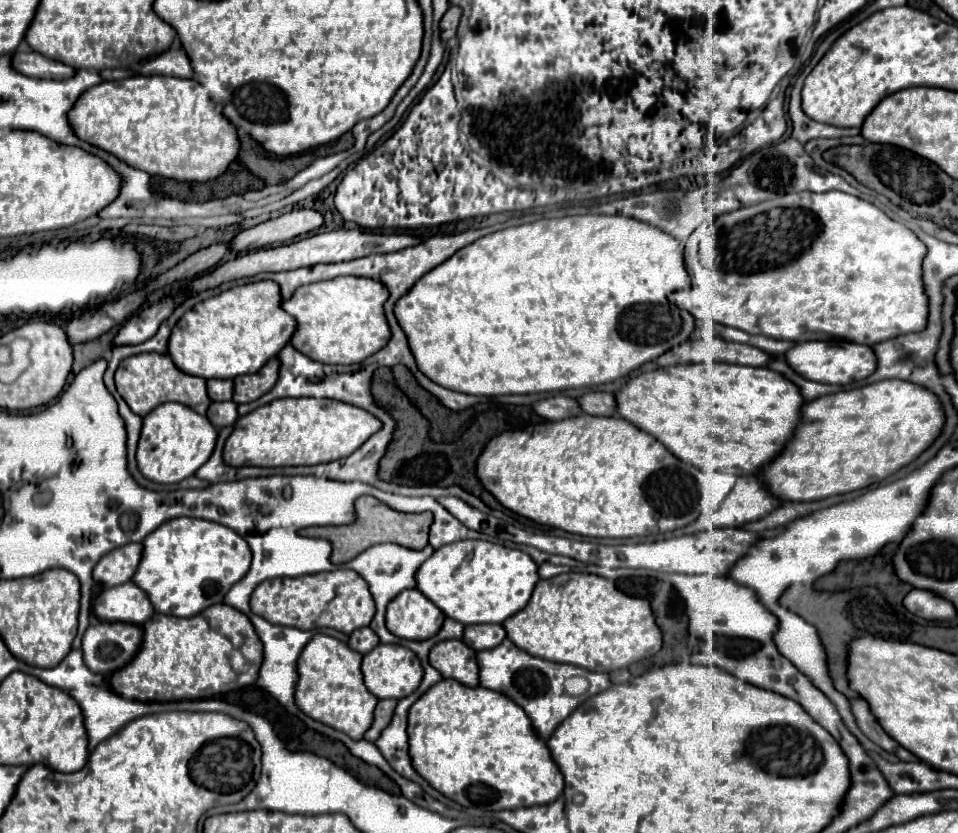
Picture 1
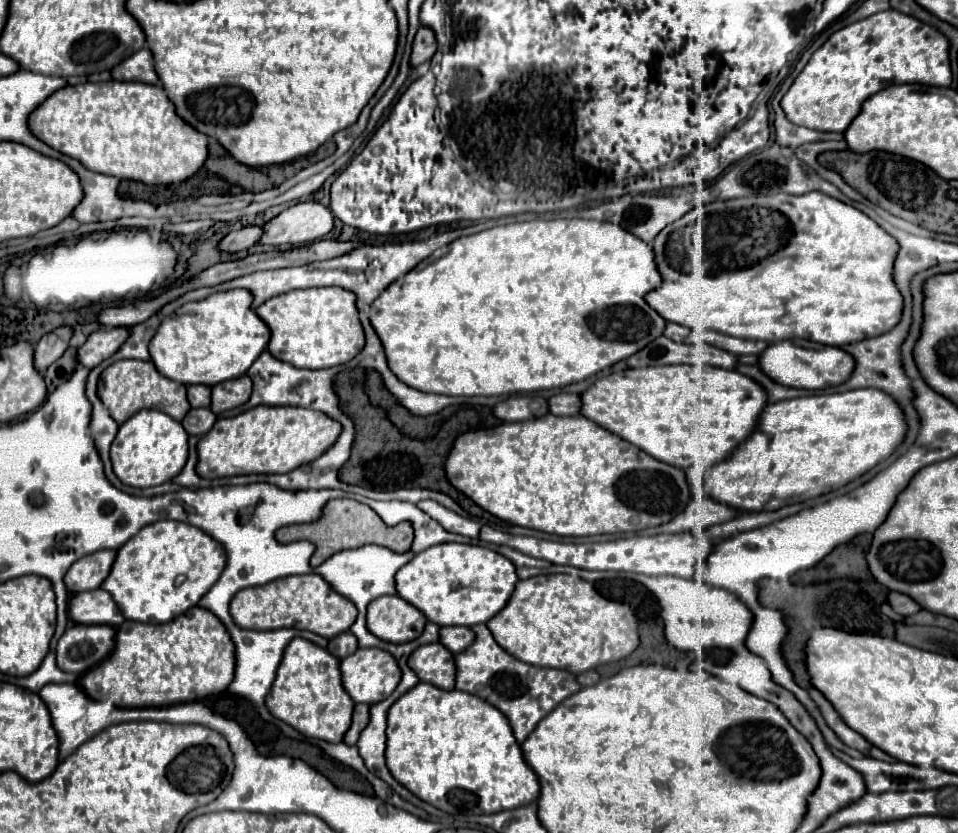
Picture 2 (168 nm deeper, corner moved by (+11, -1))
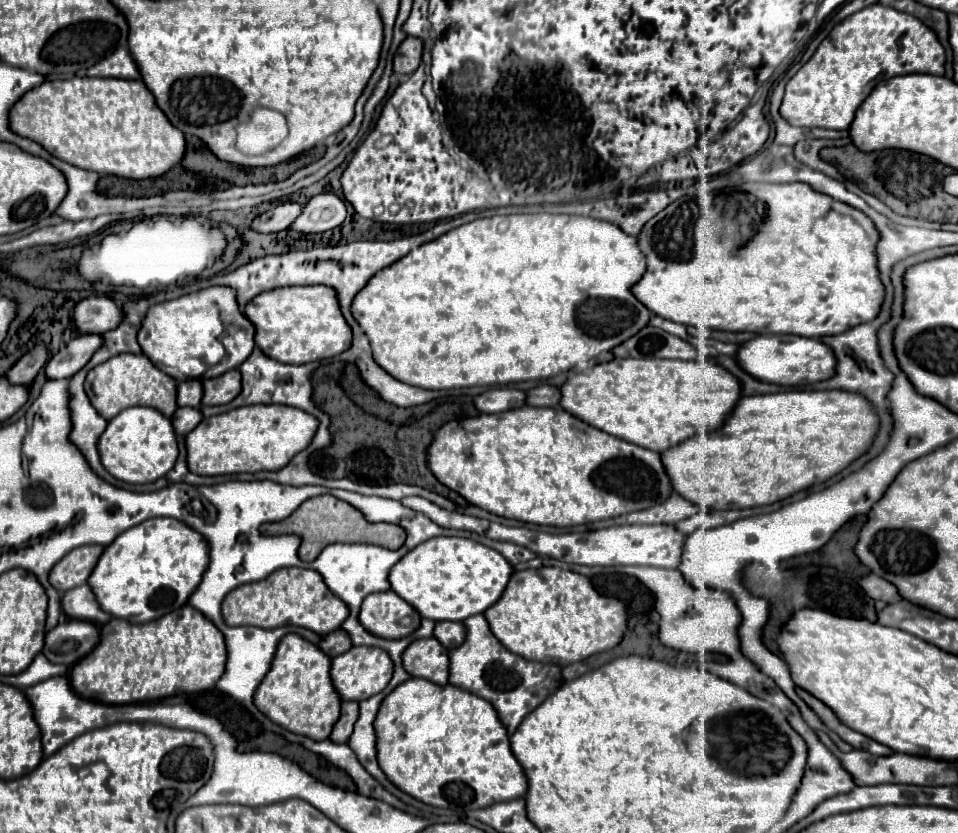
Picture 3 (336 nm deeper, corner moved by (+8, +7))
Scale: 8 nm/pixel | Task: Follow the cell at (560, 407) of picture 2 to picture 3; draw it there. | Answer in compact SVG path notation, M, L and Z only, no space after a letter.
M540 384L536 388L526 390L526 404L528 406L548 406L548 408L556 408L560 400L560 392L556 386L550 384Z

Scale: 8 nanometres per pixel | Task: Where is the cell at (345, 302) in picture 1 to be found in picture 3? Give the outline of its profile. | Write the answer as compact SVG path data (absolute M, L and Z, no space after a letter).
M288 286L252 298L242 314L254 324L254 342L268 358L284 364L306 364L332 358L352 344L352 332L338 308L336 292L326 286Z

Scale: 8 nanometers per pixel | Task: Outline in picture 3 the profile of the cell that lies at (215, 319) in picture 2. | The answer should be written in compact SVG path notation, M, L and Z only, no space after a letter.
M212 286L148 308L138 332L138 344L142 354L170 378L178 382L206 380L238 368L248 358L254 350L254 326L240 312L232 288Z

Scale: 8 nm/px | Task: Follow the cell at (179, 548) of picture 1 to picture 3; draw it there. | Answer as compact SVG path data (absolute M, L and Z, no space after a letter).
M150 518L122 532L104 548L88 586L104 612L132 624L144 624L182 608L200 584L208 560L208 544L198 532L174 518Z

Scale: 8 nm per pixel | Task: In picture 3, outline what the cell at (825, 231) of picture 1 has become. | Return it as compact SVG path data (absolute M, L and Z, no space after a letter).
M790 182L790 184L742 184L742 186L734 186L734 188L730 186L730 188L722 188L722 190L716 190L716 192L708 192L708 194L706 194L706 192L700 192L700 194L696 194L696 196L682 196L682 198L678 198L676 202L668 204L668 208L664 208L664 212L658 212L658 216L654 216L652 220L648 220L648 224L644 224L644 228L640 230L640 236L638 236L638 244L640 244L642 254L644 254L646 272L644 272L642 280L638 280L638 282L632 286L632 294L634 294L650 312L654 312L656 316L686 326L688 337L690 338L688 342L690 342L696 348L696 352L698 352L698 356L695 358L696 360L714 361L716 356L725 356L718 355L717 349L712 345L712 340L716 340L716 338L708 338L708 336L706 336L708 330L754 332L754 334L762 334L762 332L771 332L771 334L796 334L796 336L806 336L806 338L822 338L822 336L830 336L830 334L842 334L842 332L848 330L848 328L854 328L854 326L858 326L858 324L870 322L870 320L876 318L878 312L880 312L880 304L882 304L882 300L884 300L884 286L882 286L882 282L880 282L880 278L878 278L878 268L876 268L876 242L878 242L878 230L874 228L872 220L870 220L864 212L858 212L856 208L852 208L852 206L848 206L848 204L842 204L842 202L838 202L838 200L832 200L832 198L826 196L826 194L814 192L812 188L808 188L808 184L802 184L802 182Z

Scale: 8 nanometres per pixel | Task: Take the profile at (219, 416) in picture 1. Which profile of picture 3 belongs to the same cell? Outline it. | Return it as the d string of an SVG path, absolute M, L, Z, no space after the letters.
M178 408L176 416L172 416L172 426L178 436L184 436L196 428L196 424L202 420L202 414L196 408Z

